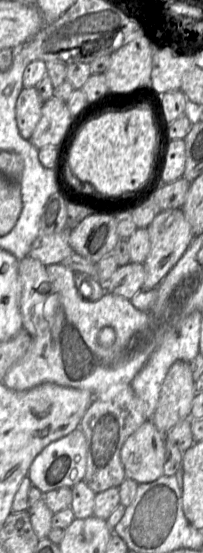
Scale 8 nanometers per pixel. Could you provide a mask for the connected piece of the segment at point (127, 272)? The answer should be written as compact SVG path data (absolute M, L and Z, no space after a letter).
M129 263L118 267L116 272L112 275L107 283L102 283L106 289L106 293L122 296L127 299L131 299L136 295L143 287L146 278L146 271L144 263Z

